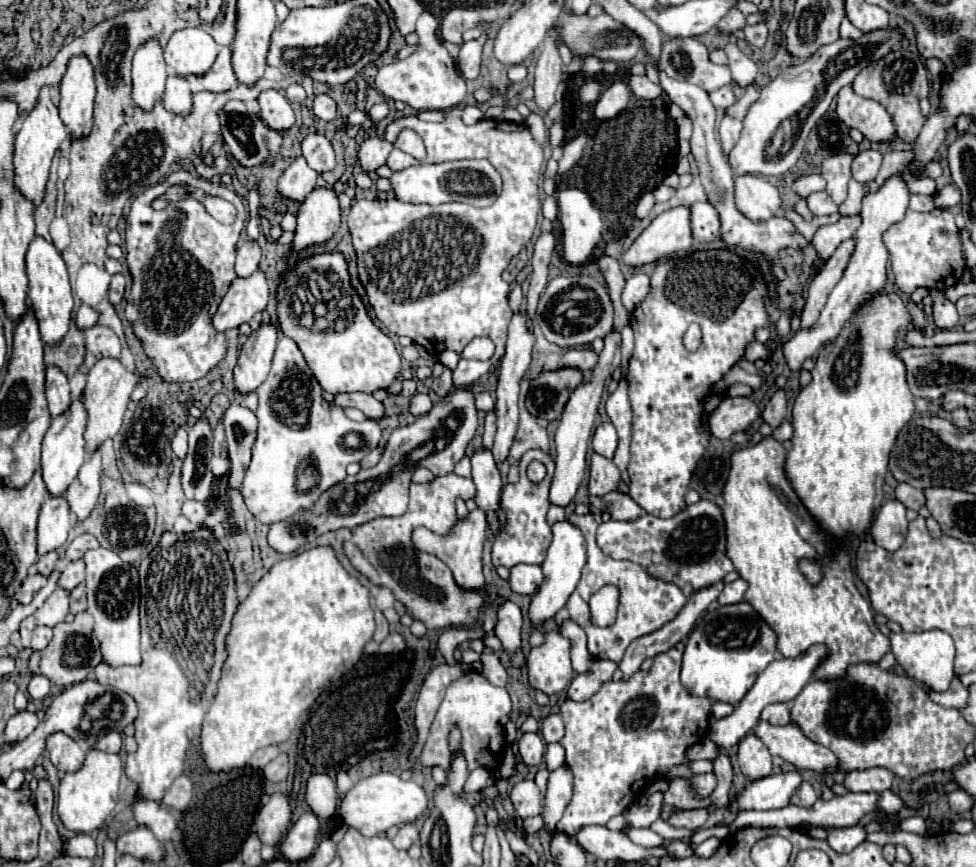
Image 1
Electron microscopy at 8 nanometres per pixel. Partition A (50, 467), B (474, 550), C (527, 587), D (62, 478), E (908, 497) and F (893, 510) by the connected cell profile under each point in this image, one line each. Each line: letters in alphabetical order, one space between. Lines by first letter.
A D
B
C
E
F

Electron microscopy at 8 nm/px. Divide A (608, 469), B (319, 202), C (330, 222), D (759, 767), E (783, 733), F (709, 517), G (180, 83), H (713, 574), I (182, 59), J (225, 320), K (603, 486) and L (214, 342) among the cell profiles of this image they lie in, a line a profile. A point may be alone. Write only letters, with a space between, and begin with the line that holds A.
A K
B C
D
E
F H
G
I
J
L

